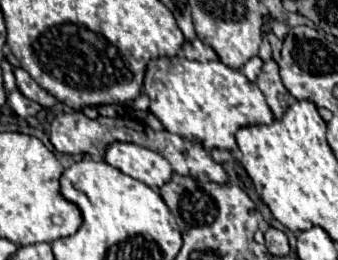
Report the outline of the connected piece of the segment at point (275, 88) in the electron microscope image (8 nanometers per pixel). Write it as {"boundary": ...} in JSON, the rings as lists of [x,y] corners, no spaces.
{"boundary":[[[269,60],[263,64],[261,74],[257,76],[257,86],[261,88],[261,92],[267,98],[267,104],[273,112],[273,116],[277,120],[283,118],[283,114],[287,112],[287,108],[291,104],[295,104],[297,100],[287,92],[287,88],[283,86],[281,78],[279,78],[279,66],[275,64],[275,60]]]}

